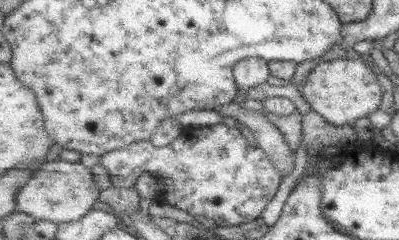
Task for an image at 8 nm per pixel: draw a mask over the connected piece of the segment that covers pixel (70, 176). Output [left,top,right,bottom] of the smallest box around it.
[19,161,102,223]

